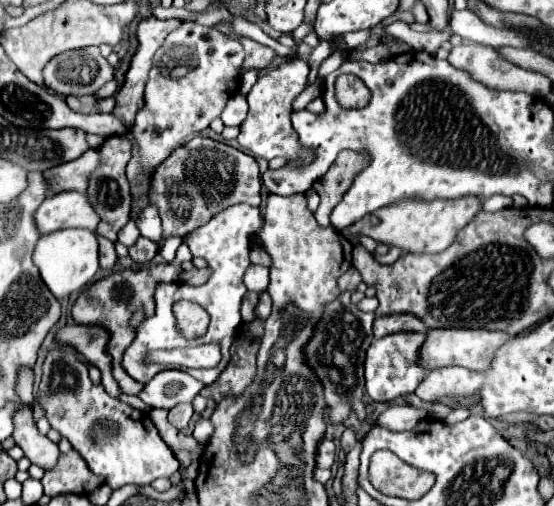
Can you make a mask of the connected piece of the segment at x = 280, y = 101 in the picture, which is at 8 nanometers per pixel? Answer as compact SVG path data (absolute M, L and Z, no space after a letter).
M284 61L276 69L258 77L258 81L252 85L248 93L250 111L246 121L240 125L240 135L236 141L244 149L252 151L254 157L264 157L266 161L274 157L284 157L294 167L306 167L316 159L316 153L312 149L302 149L296 131L292 129L290 123L292 101L304 91L306 77L308 77L308 65L304 61Z

